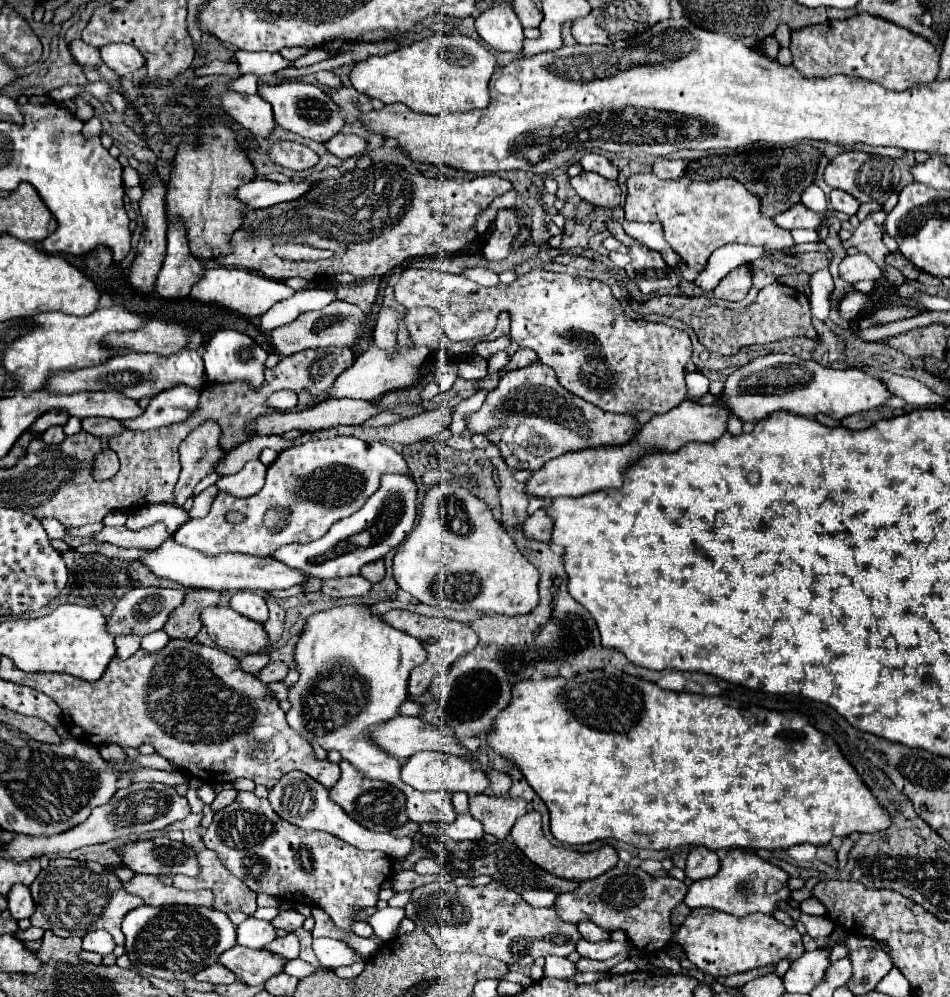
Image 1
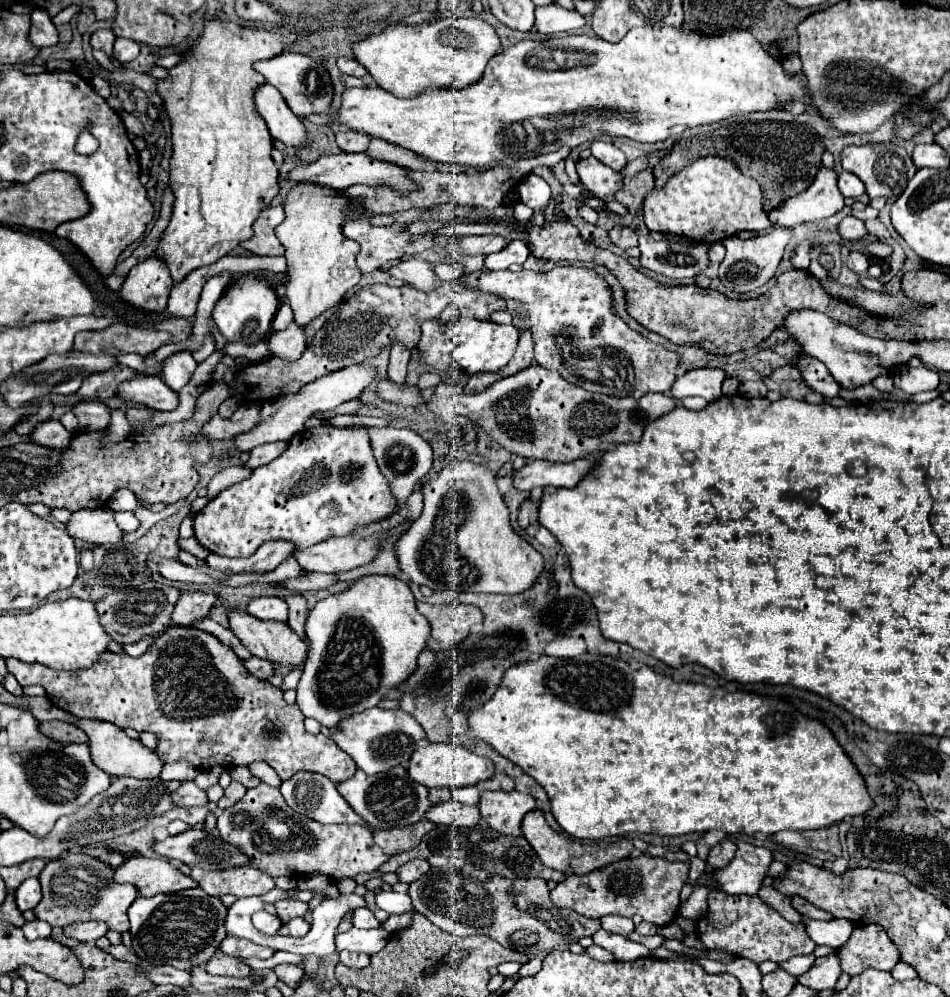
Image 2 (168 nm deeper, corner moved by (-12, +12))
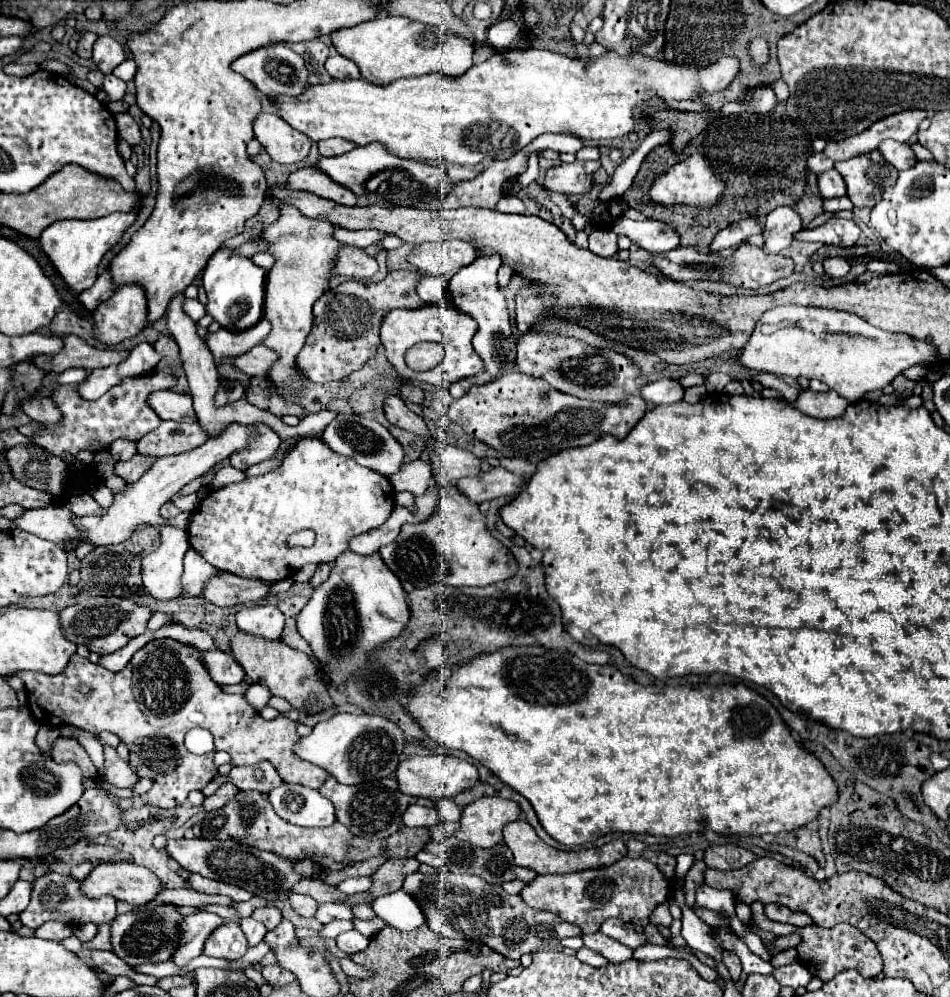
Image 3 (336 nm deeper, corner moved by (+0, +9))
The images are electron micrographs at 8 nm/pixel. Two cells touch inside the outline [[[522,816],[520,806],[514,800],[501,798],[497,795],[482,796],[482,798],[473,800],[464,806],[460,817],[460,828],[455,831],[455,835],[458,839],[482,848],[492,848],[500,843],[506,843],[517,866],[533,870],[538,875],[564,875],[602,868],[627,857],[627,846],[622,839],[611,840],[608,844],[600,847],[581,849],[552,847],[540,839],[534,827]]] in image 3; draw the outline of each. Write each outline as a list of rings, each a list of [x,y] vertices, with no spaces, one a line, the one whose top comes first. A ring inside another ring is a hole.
[[[482,796],[473,800],[462,809],[460,828],[455,831],[456,838],[470,842],[474,846],[492,848],[503,843],[503,828],[509,822],[522,818],[523,814],[519,804],[514,800],[501,798],[500,796]]]
[[[523,817],[509,822],[504,826],[503,843],[506,843],[506,846],[510,849],[517,866],[533,870],[538,875],[564,875],[602,868],[618,862],[621,858],[627,857],[626,854],[628,853],[626,843],[622,839],[611,840],[608,844],[600,847],[586,847],[581,849],[558,849],[552,847],[546,841],[540,839],[534,827]]]

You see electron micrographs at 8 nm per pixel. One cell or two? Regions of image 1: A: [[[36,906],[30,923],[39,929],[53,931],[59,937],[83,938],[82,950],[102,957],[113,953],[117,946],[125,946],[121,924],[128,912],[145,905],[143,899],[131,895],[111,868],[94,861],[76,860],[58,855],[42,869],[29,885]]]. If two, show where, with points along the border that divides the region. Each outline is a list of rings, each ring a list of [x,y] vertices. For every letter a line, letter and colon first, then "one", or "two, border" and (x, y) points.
A: two, border (82, 937), (94, 929), (103, 929), (111, 936), (116, 946)

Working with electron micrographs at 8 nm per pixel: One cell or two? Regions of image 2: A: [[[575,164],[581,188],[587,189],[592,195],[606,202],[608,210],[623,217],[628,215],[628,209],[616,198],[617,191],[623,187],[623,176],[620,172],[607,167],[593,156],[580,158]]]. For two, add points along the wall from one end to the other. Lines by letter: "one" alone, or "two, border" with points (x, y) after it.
A: one

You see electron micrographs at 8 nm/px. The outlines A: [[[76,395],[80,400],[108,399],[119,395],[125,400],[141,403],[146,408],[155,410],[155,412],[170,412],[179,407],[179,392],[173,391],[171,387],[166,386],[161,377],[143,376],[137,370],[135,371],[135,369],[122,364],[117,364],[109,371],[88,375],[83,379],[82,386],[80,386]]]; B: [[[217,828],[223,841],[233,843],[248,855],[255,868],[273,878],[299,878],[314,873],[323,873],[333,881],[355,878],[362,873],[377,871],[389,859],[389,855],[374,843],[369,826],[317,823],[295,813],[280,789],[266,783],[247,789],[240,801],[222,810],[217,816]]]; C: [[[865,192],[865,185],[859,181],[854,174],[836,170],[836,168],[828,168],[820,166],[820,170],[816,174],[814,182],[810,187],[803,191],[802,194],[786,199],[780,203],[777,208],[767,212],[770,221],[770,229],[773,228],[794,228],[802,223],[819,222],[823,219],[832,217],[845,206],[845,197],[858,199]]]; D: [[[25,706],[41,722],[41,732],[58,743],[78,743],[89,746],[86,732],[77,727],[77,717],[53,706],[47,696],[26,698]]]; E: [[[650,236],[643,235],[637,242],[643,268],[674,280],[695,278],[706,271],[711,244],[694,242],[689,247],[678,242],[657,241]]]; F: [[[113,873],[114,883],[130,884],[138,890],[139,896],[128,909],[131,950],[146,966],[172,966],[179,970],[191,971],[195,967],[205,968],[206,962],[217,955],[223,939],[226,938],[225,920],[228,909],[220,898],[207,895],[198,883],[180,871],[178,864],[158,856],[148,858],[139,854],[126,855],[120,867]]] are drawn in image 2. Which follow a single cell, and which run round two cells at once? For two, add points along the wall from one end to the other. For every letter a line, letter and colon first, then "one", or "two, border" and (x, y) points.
A: two, border (141, 374), (122, 382), (118, 386), (117, 394)
B: one
C: two, border (839, 171), (836, 177), (836, 186), (844, 198)
D: two, border (41, 722), (61, 720), (76, 725)
E: one
F: two, border (198, 886), (147, 897), (139, 896)

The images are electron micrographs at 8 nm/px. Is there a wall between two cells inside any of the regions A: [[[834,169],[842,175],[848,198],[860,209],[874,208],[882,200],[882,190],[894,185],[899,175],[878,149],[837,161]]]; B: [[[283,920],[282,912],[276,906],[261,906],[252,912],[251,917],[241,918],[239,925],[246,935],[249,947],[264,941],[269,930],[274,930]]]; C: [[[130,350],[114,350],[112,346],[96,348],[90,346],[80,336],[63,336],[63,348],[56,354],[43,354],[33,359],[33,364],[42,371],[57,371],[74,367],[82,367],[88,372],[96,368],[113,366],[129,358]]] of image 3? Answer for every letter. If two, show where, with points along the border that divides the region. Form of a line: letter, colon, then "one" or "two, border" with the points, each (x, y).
A: one
B: two, border (250, 917), (260, 921), (268, 930)
C: one

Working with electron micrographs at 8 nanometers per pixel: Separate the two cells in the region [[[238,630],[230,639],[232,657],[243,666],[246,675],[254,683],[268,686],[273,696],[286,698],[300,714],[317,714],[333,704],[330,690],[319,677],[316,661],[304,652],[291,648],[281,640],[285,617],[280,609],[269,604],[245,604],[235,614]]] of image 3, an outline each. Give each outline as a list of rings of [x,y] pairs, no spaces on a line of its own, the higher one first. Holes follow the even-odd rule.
[[[245,604],[235,614],[238,629],[263,636],[267,639],[281,639],[285,626],[285,617],[280,609],[269,604]]]
[[[237,630],[230,639],[232,657],[243,666],[246,675],[254,683],[268,686],[273,696],[286,698],[300,714],[317,714],[327,710],[333,704],[329,697],[330,690],[319,677],[316,661],[308,657],[304,652],[291,648],[281,639],[267,639]]]

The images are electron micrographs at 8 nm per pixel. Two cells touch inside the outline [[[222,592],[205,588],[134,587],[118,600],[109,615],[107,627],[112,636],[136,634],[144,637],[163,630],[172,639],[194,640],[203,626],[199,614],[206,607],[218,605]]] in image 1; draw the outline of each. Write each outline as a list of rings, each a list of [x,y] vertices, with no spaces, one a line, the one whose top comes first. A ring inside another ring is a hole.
[[[134,587],[118,600],[114,612],[109,615],[108,631],[112,636],[136,634],[141,637],[161,631],[172,611],[182,605],[186,593],[185,588]]]
[[[205,588],[187,589],[186,598],[174,609],[163,627],[163,633],[172,639],[194,640],[203,626],[199,614],[206,607],[218,605],[222,592]]]

